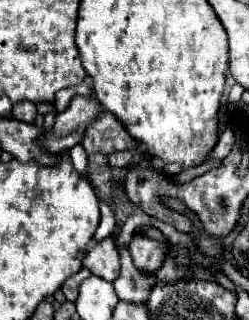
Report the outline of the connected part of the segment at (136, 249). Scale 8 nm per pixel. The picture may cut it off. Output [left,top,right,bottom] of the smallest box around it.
[129,235,165,273]

